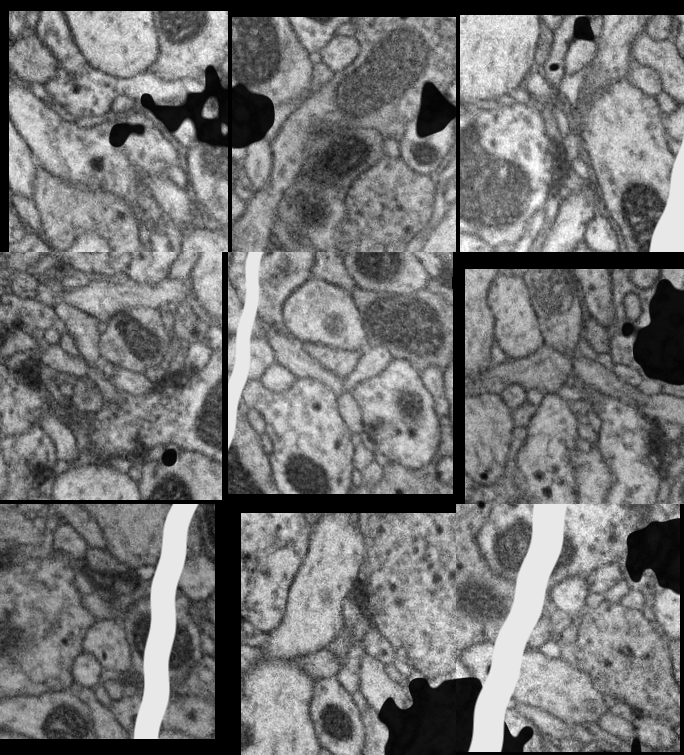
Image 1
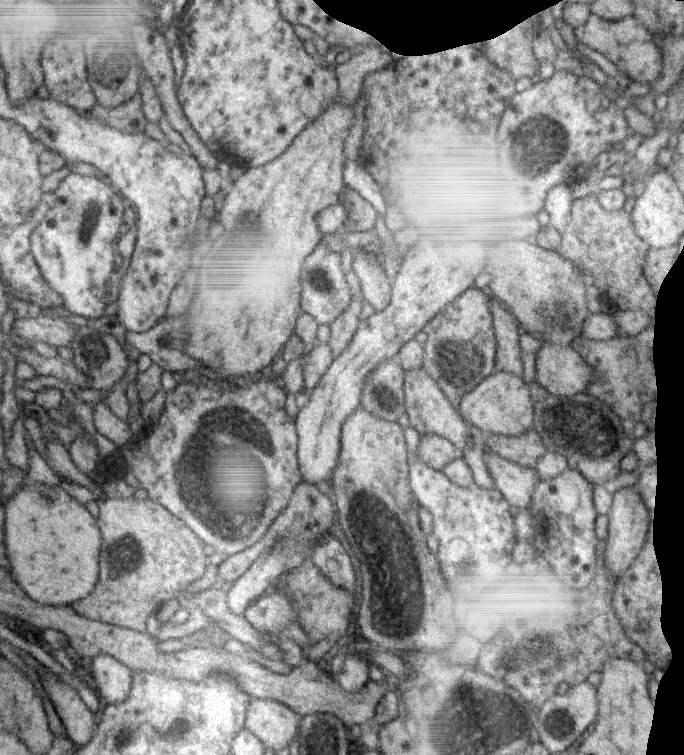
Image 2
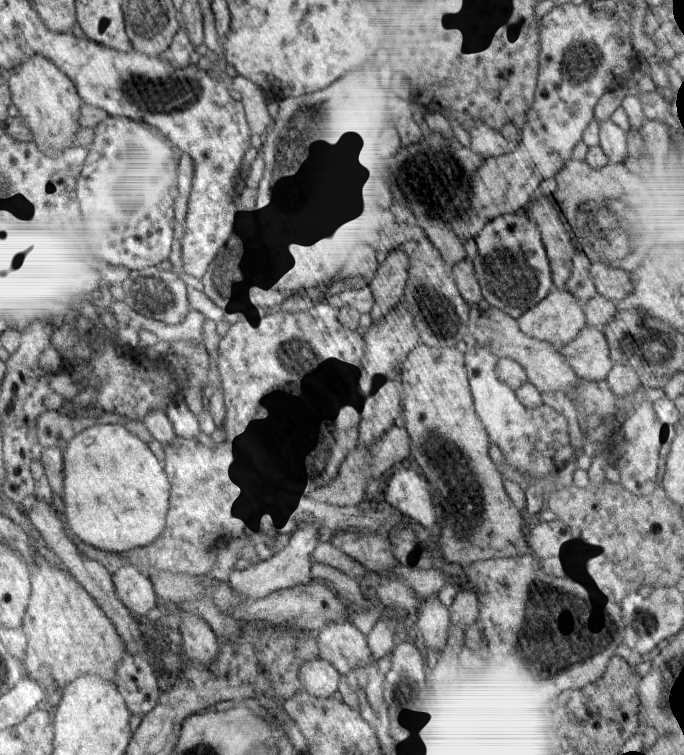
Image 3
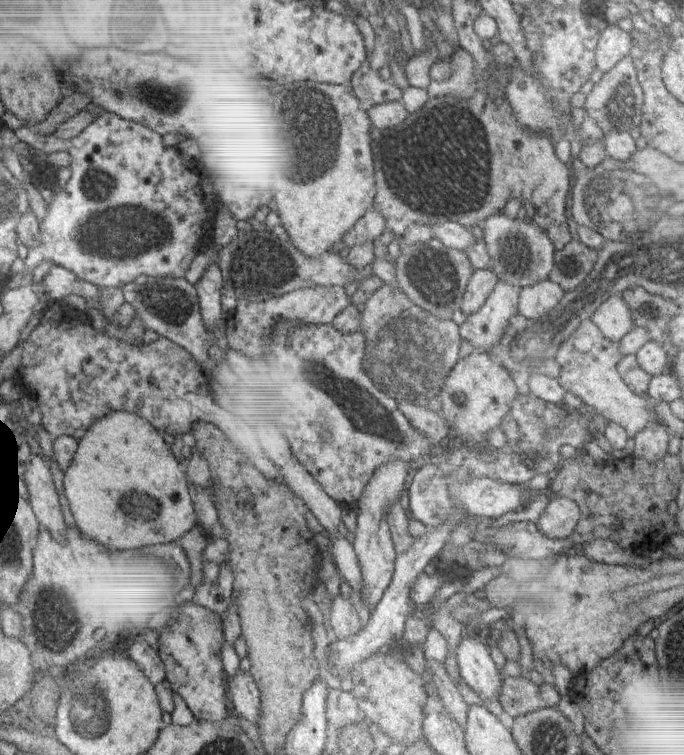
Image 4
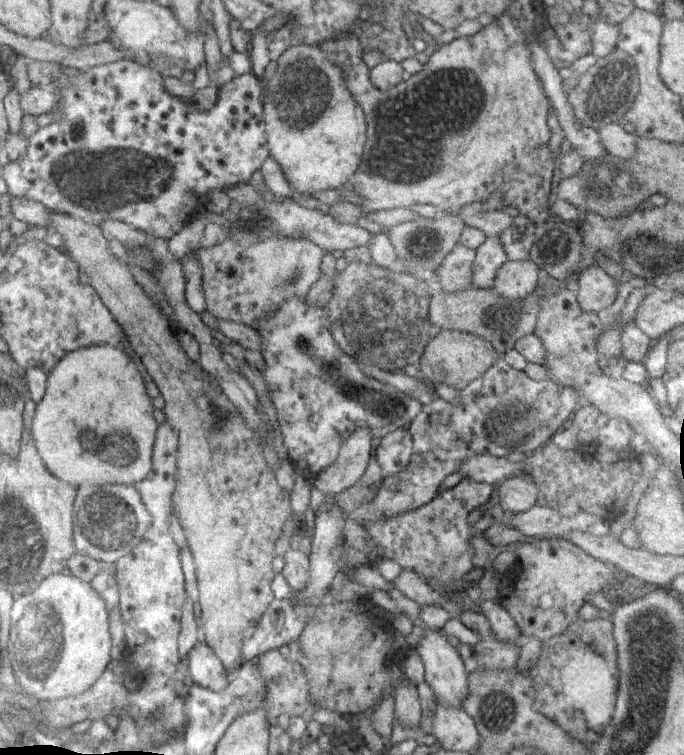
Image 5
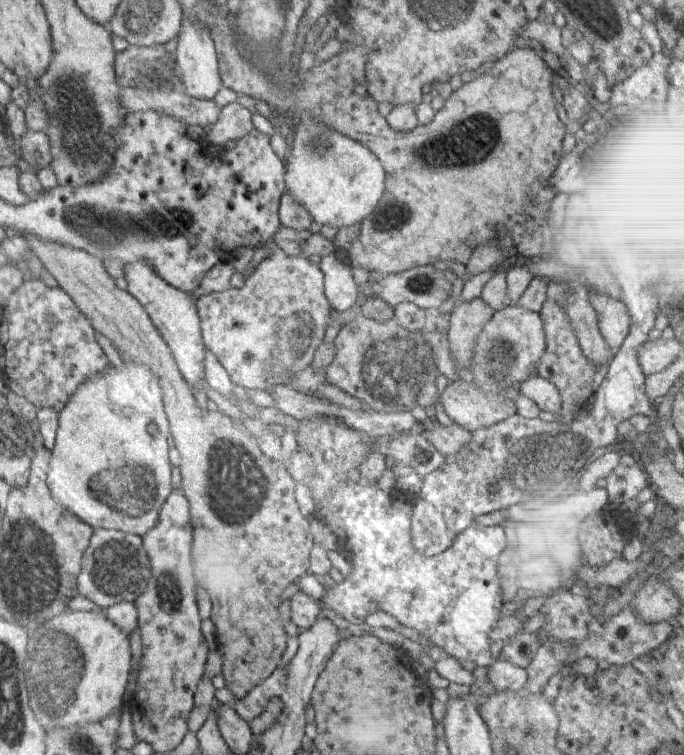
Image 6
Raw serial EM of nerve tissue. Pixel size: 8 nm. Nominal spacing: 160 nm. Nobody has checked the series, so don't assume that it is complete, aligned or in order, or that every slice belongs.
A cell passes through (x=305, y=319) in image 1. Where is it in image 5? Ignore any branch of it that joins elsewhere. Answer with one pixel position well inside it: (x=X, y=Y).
(x=518, y=280)

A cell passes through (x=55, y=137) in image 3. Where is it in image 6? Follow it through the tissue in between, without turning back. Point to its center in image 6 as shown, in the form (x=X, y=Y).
(x=22, y=37)

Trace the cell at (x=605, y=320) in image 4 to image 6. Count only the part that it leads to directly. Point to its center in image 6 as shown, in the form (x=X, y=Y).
(x=613, y=316)

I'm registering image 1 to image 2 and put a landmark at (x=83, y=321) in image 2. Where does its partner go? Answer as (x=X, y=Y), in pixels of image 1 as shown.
(x=94, y=282)

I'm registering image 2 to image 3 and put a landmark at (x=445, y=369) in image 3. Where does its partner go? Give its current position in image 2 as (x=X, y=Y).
(x=378, y=445)

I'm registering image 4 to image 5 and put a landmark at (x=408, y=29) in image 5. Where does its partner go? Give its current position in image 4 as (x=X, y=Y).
(x=411, y=62)

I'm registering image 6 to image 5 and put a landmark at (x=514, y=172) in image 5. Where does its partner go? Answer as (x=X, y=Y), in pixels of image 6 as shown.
(x=526, y=219)

